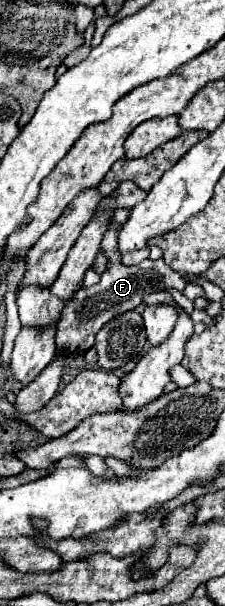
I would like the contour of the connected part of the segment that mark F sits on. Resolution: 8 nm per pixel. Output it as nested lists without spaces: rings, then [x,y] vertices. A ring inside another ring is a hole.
[[[144,260],[138,266],[122,266],[120,262],[112,264],[112,268],[108,272],[104,272],[100,276],[100,282],[92,288],[80,288],[74,296],[74,300],[70,300],[66,304],[66,308],[62,310],[62,320],[58,322],[58,332],[56,332],[56,348],[62,354],[74,354],[74,352],[86,352],[94,346],[94,336],[96,332],[114,316],[134,310],[142,298],[146,294],[152,292],[162,292],[164,288],[176,288],[176,290],[184,290],[186,280],[174,272],[172,268],[168,268],[164,264],[164,260]]]

